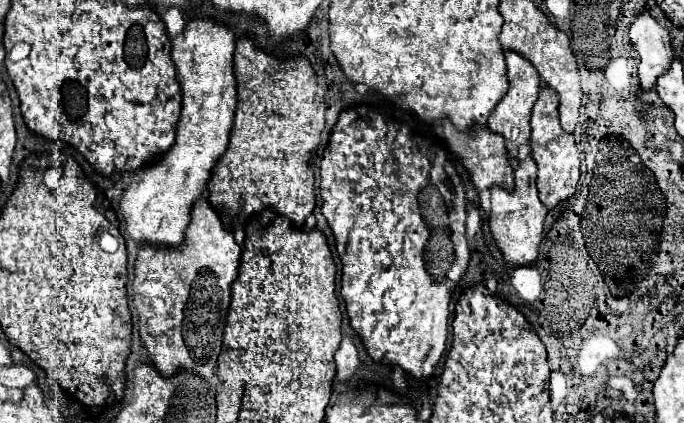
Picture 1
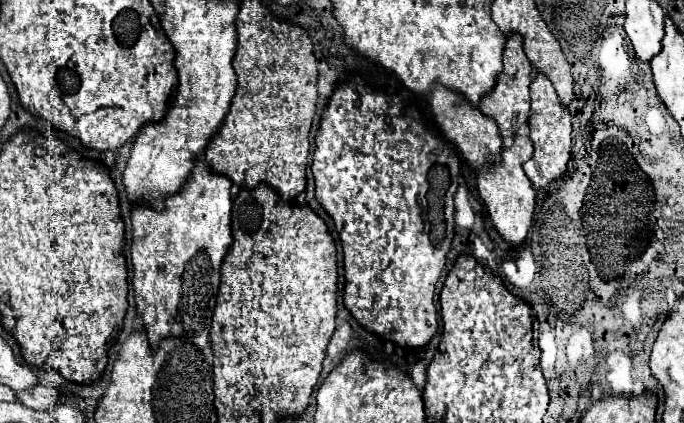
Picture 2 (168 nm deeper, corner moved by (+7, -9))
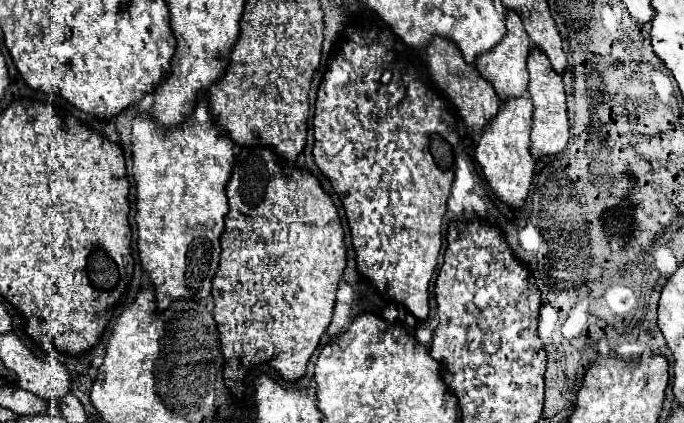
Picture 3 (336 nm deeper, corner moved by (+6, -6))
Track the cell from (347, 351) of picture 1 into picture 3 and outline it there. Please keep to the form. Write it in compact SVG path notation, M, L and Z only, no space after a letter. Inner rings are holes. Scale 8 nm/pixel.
M336 302L336 306L334 306L334 316L332 316L332 322L330 322L330 326L328 326L330 338L340 336L340 334L348 328L350 320L352 320L352 318L350 318L350 306L348 306L348 304L342 304L342 302Z

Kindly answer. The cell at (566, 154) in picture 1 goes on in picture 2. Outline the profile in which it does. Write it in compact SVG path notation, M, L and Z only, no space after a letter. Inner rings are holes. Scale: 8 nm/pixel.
M537 75L531 83L531 115L529 115L529 137L533 141L533 157L523 163L523 171L533 183L533 189L539 191L545 185L561 179L567 173L567 163L571 159L571 115L561 107L557 93L551 81L545 75Z

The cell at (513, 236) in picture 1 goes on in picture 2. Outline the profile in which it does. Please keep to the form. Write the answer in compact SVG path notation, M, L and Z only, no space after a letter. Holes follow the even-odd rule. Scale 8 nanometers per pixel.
M515 135L511 147L505 147L501 151L501 165L489 165L483 171L479 171L477 177L477 191L489 211L491 223L497 229L497 233L511 245L523 245L529 233L529 227L533 223L533 211L535 211L535 191L531 187L531 181L523 173L523 163L533 153L533 143L527 135Z

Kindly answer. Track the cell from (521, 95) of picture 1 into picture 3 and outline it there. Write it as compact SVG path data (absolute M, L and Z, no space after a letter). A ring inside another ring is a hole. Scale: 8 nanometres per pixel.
M508 10L506 16L506 36L492 48L492 52L484 52L482 56L478 56L478 60L474 62L478 72L490 80L490 84L494 86L494 90L498 92L500 98L512 98L512 96L522 96L528 88L528 70L526 70L526 58L528 58L528 50L530 50L530 38L522 26L520 16L514 10Z

